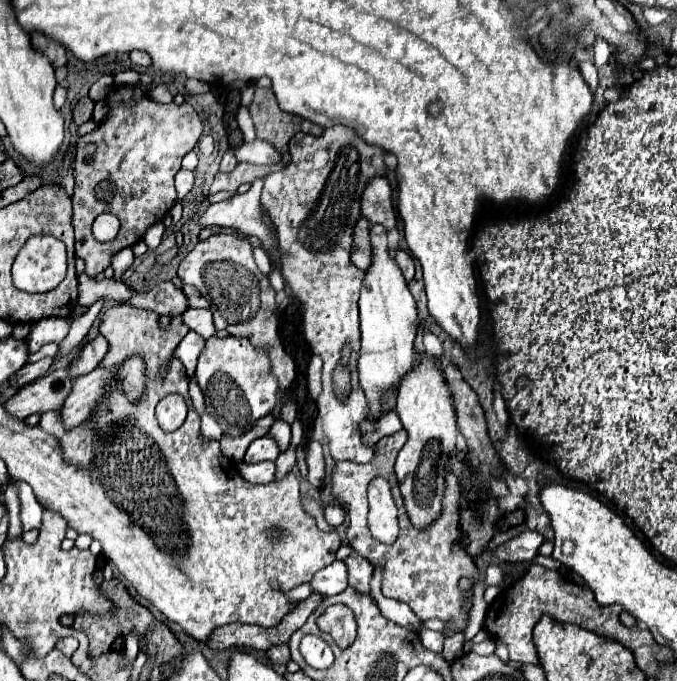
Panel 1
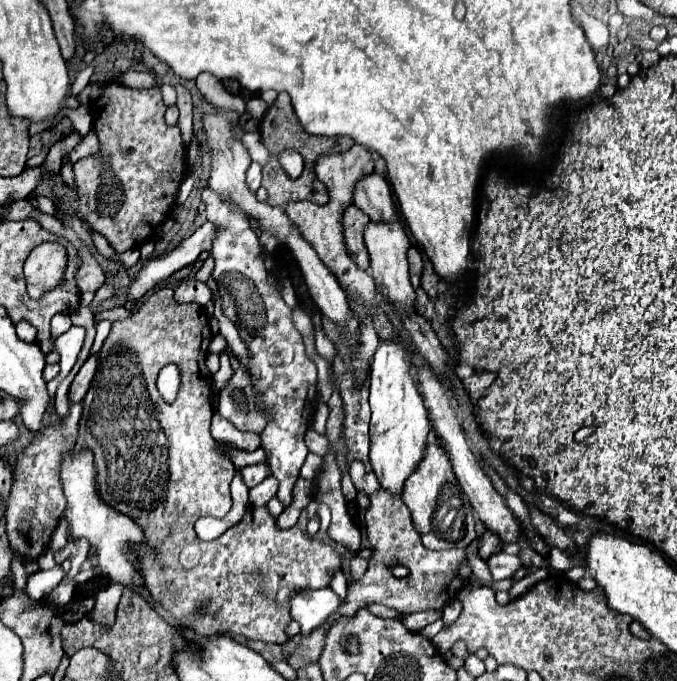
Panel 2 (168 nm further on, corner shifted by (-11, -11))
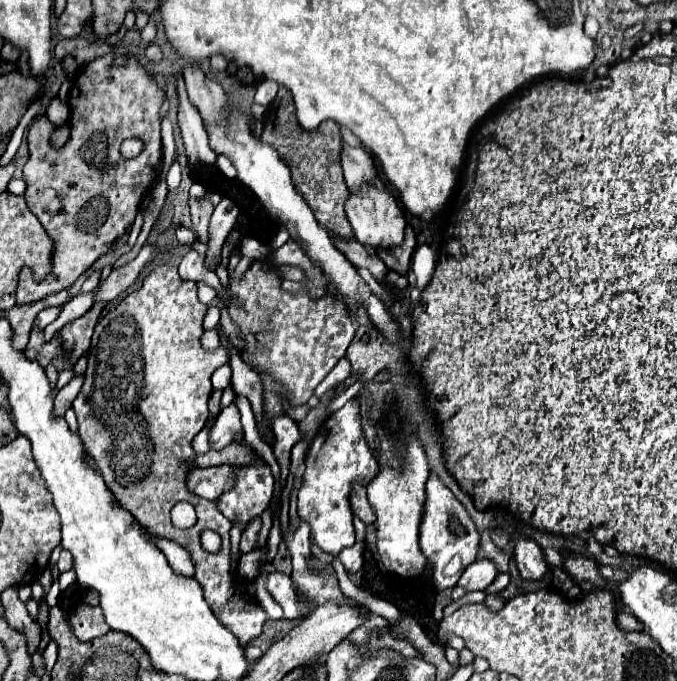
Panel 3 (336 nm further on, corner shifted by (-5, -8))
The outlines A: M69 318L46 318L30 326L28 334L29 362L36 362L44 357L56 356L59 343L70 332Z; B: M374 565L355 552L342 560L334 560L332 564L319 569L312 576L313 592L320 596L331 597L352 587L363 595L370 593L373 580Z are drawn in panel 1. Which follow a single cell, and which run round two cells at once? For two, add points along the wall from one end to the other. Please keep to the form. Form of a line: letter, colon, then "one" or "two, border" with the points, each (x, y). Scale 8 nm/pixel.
A: two, border (58, 344), (55, 341), (50, 341), (44, 343), (31, 353)
B: two, border (344, 561), (343, 563), (347, 567), (347, 583), (349, 586)

